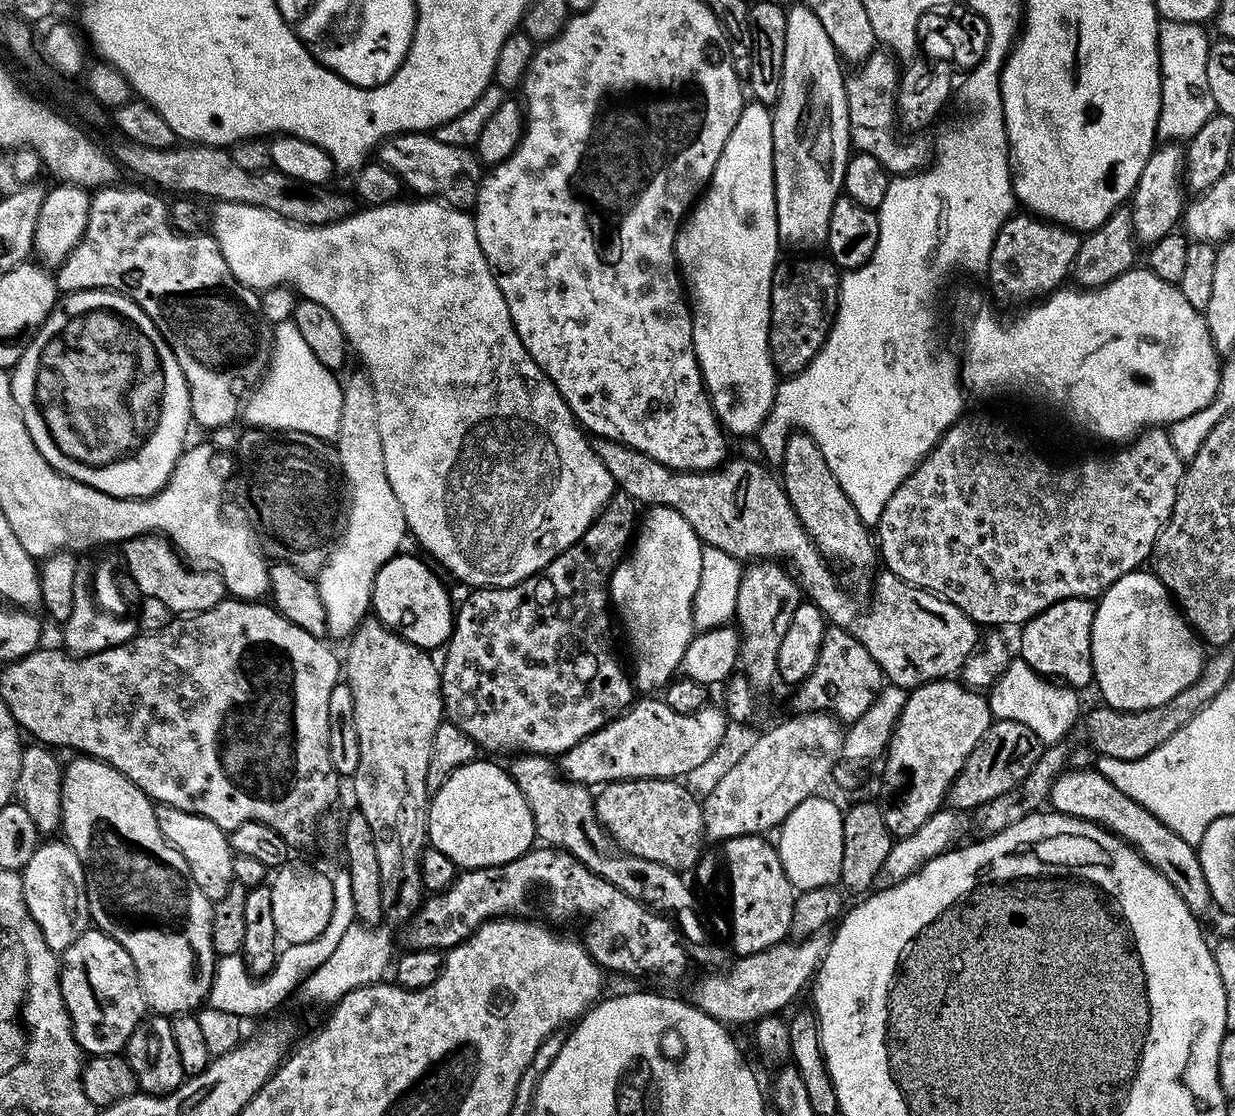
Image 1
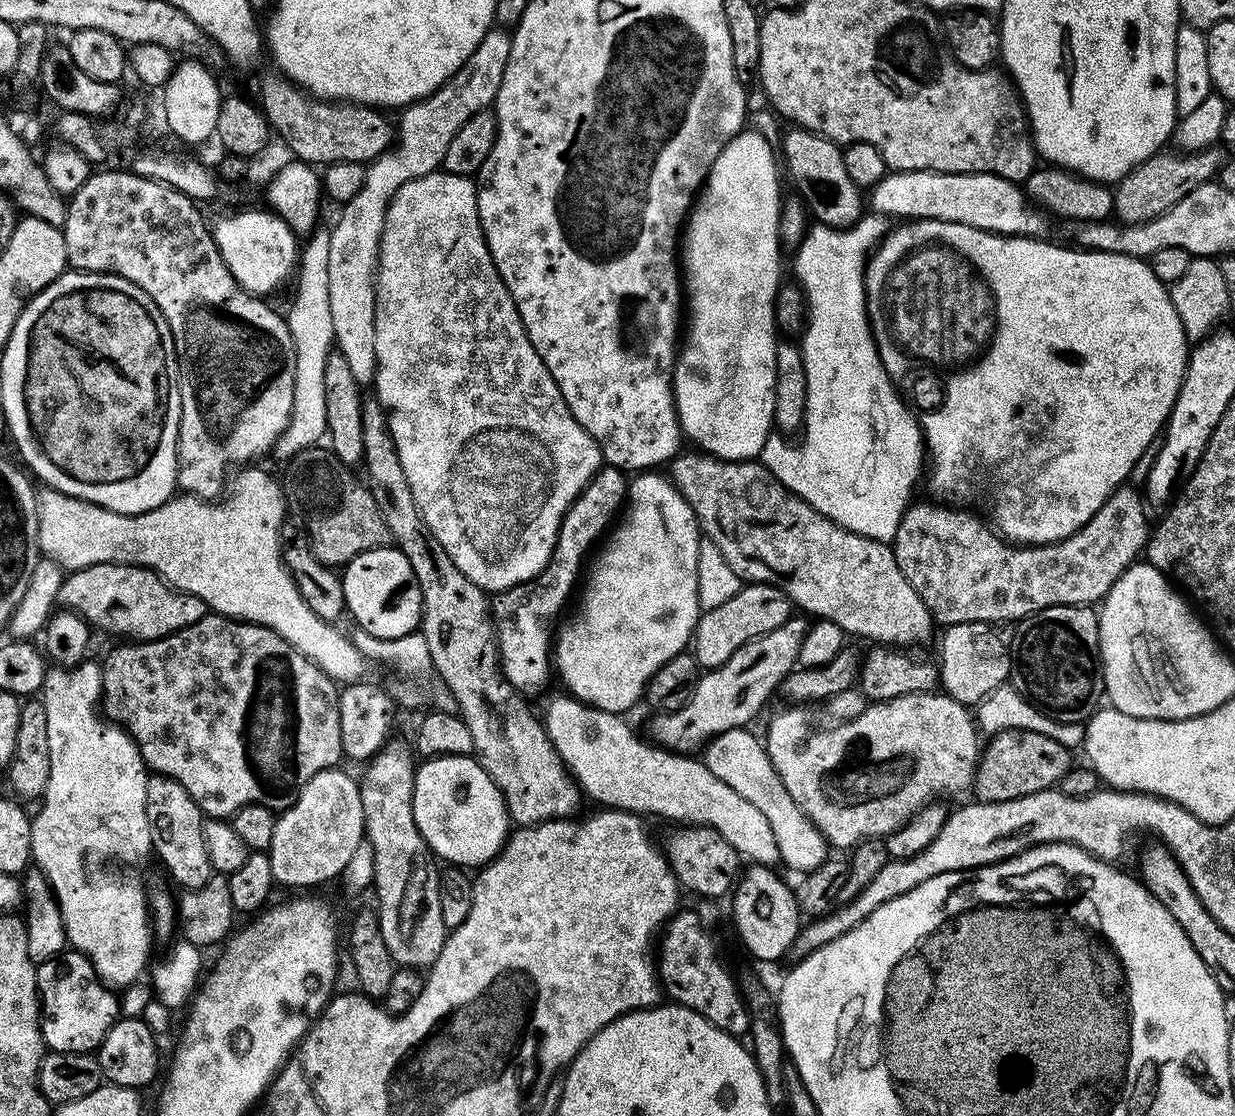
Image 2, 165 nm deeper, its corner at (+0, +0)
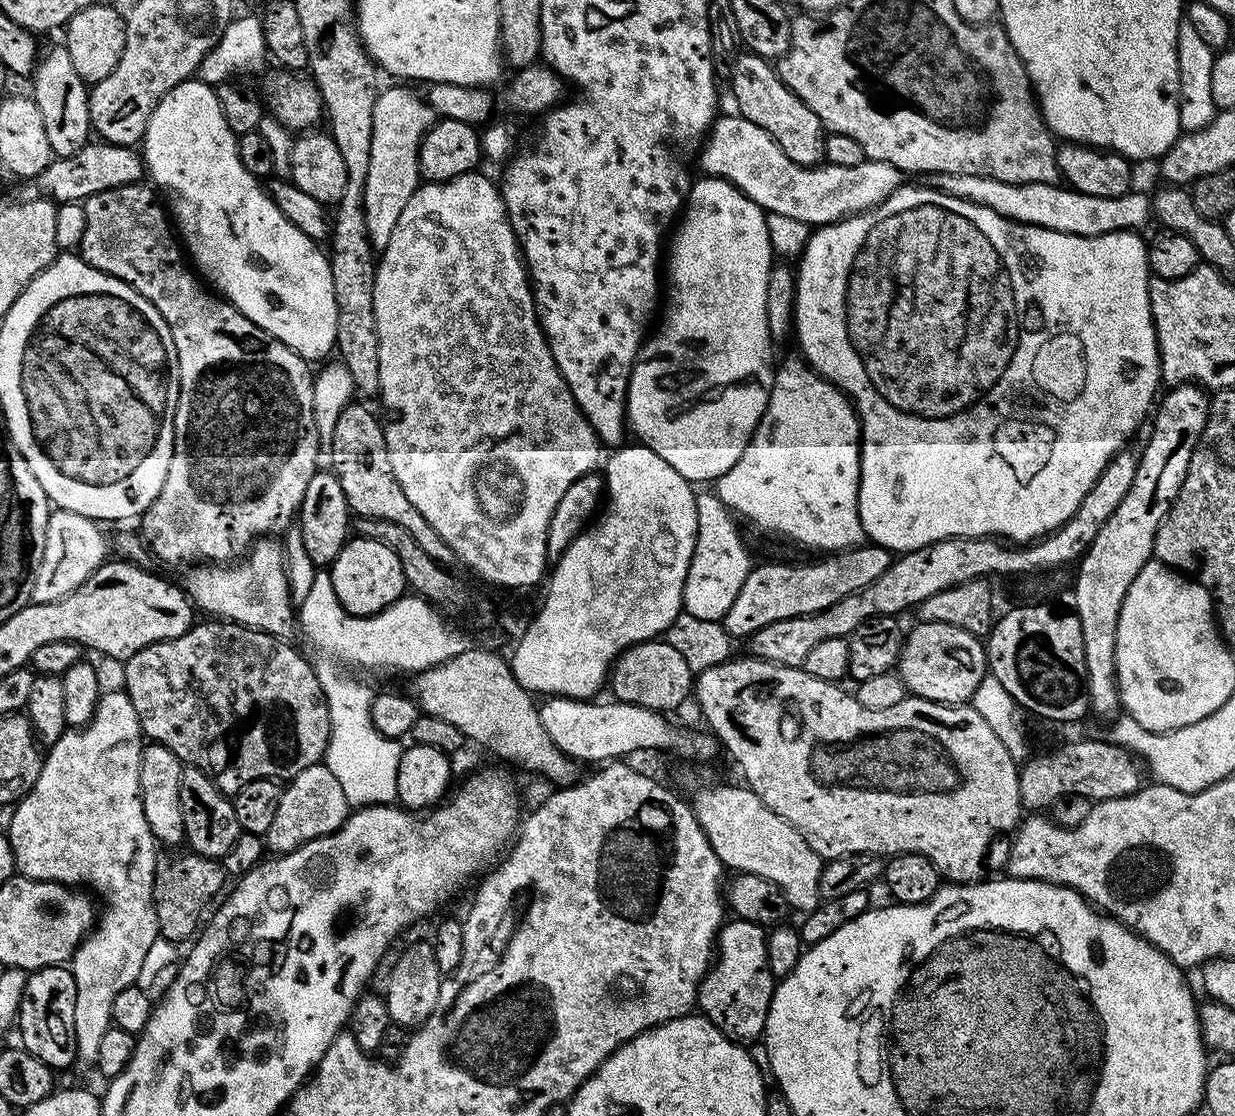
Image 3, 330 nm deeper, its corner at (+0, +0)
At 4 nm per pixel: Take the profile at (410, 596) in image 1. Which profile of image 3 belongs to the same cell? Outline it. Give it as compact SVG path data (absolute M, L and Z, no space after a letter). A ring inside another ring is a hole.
M349 539L342 554L334 558L330 566L330 575L334 594L338 594L338 602L351 616L378 614L389 608L406 592L402 562L398 562L398 554L394 554L390 546L382 546L382 542L377 540Z

